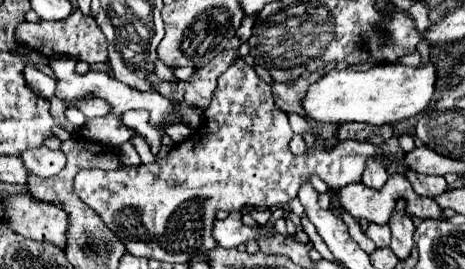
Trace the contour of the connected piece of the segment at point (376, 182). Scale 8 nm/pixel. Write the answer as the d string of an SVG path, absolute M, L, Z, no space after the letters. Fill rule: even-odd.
M368 159L362 183L368 185L368 187L372 187L372 189L380 189L386 183L386 179L388 179L386 167L378 159Z

